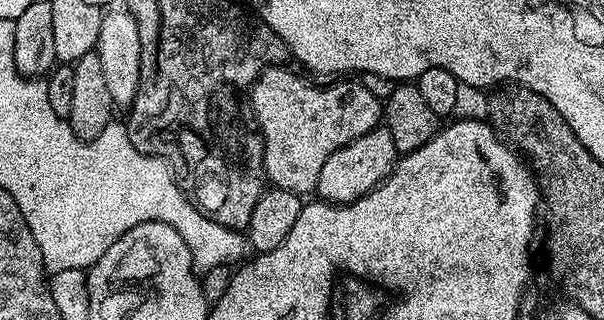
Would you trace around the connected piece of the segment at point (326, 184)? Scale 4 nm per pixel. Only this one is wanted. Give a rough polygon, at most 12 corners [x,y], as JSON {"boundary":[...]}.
{"boundary":[[385,126],[336,150],[318,175],[327,204],[367,196],[400,154]]}

